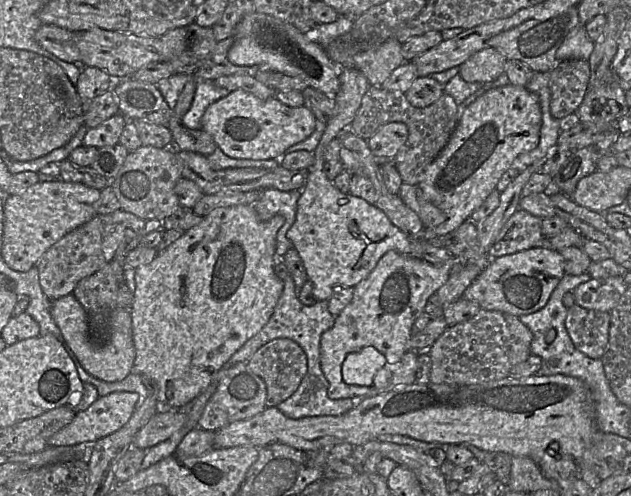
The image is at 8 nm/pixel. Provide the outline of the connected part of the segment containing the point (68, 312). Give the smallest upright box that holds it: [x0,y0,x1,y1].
[51,293,135,382]

